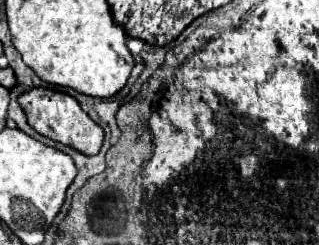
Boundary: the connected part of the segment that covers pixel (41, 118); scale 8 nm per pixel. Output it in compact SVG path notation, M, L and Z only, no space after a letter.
M30 89L20 95L20 105L26 111L28 123L44 137L58 141L62 145L68 145L84 155L98 155L102 141L104 141L104 129L90 119L86 111L78 105L78 101L66 93L54 91L54 89Z

